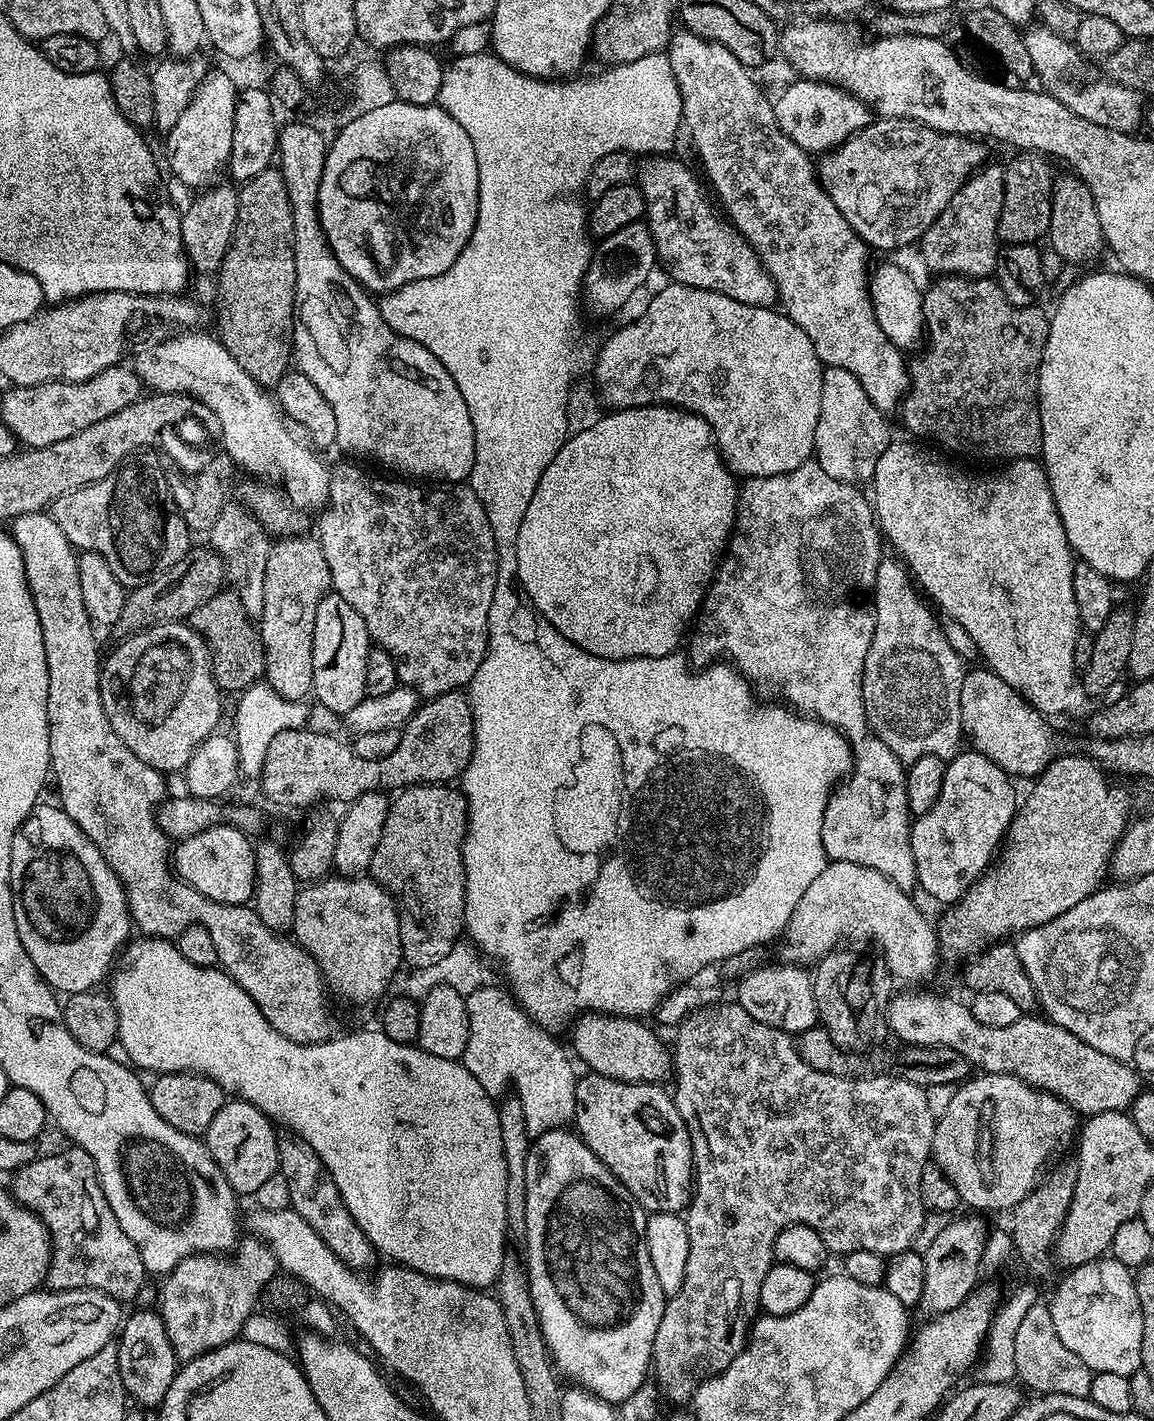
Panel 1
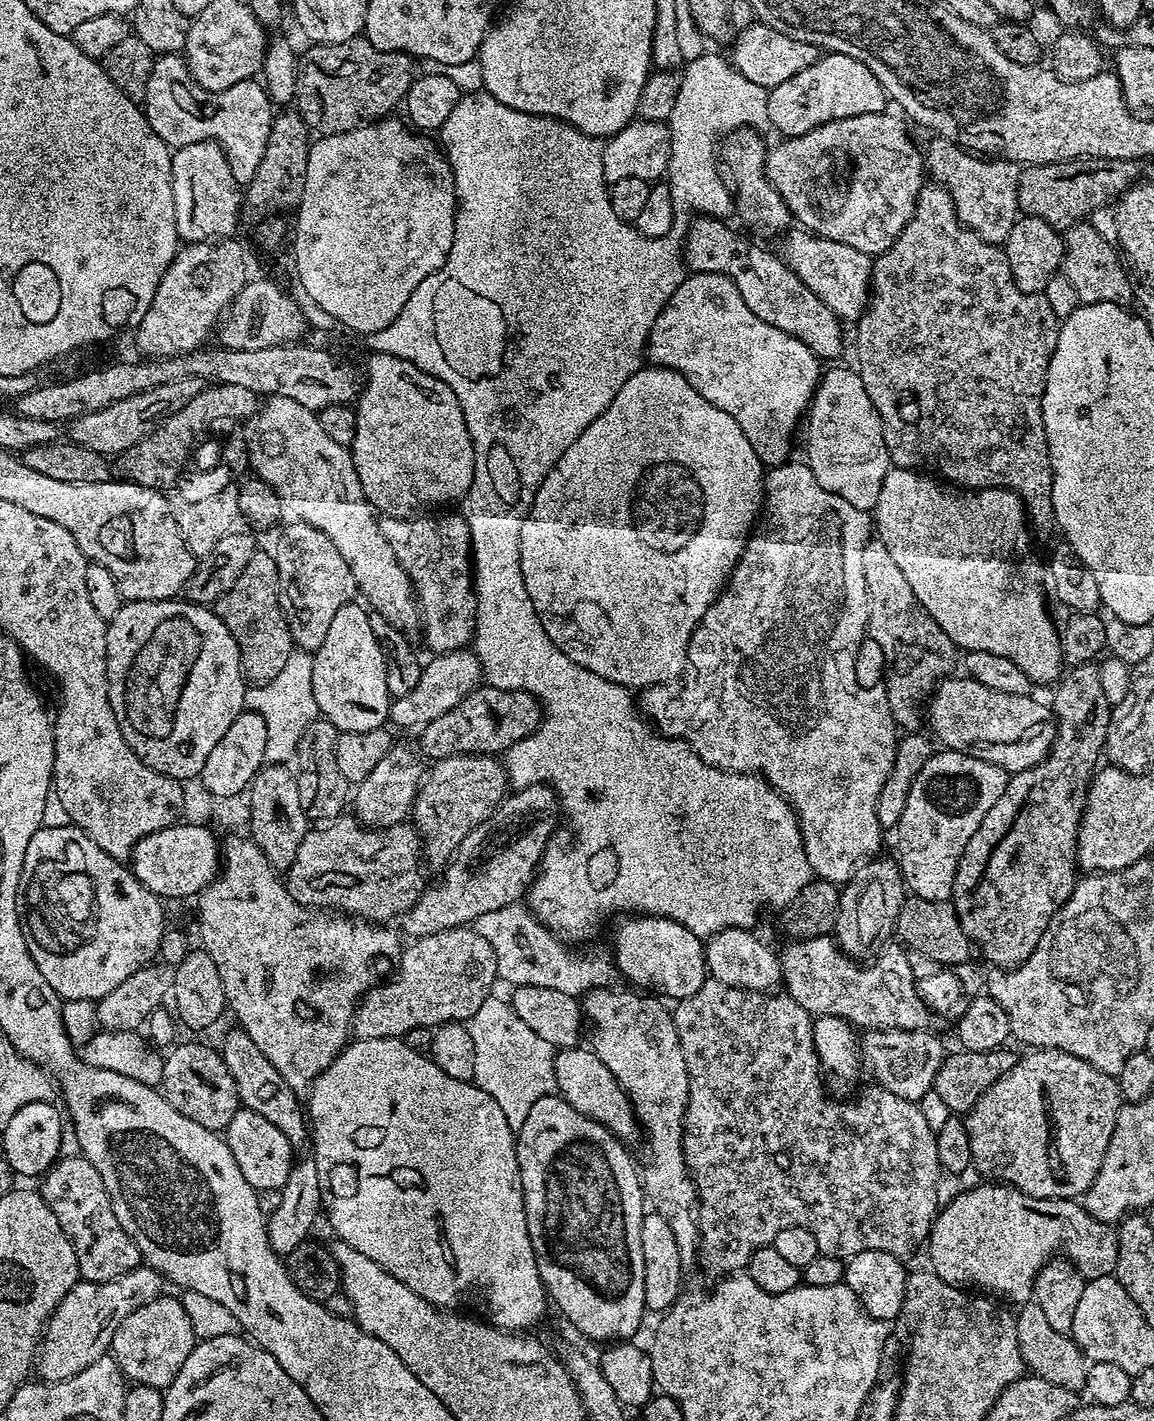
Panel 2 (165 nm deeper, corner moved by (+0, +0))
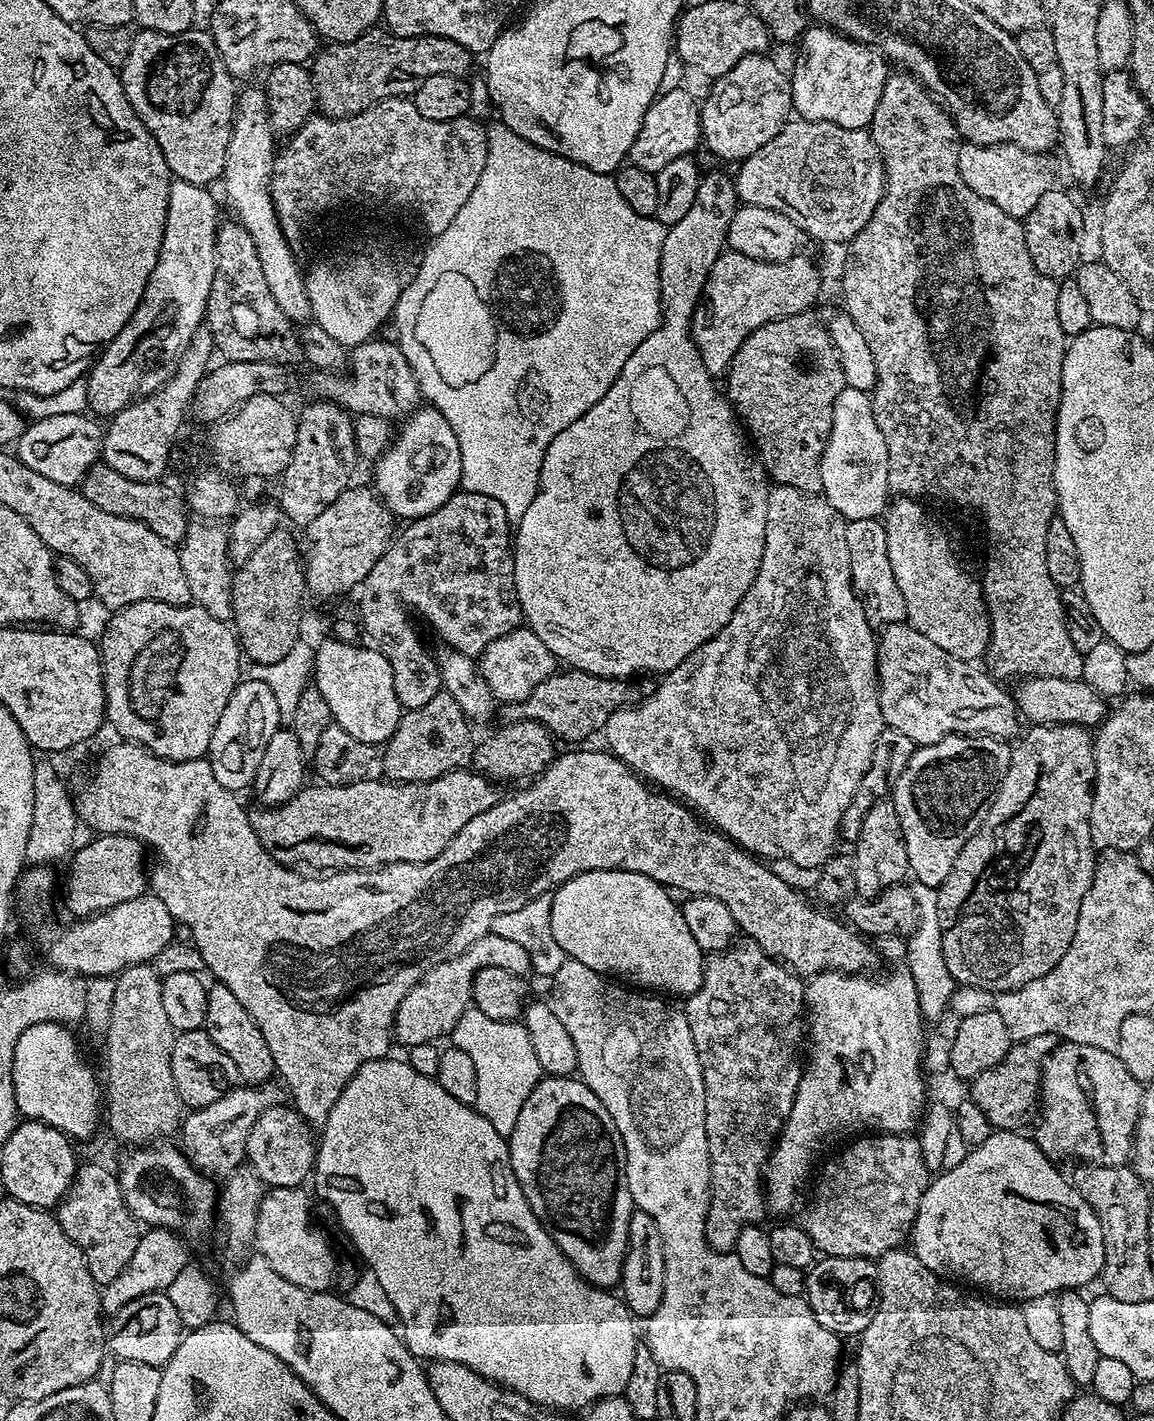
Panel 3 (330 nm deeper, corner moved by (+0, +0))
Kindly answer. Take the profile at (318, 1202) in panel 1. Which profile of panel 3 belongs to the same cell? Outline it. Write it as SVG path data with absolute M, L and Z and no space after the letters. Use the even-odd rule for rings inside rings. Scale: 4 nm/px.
M219 982L213 985L208 988L206 994L206 1014L202 1028L208 1032L214 1044L234 1062L236 1075L245 1085L259 1086L269 1083L276 1076L274 1054L270 1054L266 1038L262 1038L258 1022L250 1018L250 1010L246 1010L246 1006L238 1002L238 997L234 995L234 990L230 990L230 986Z

